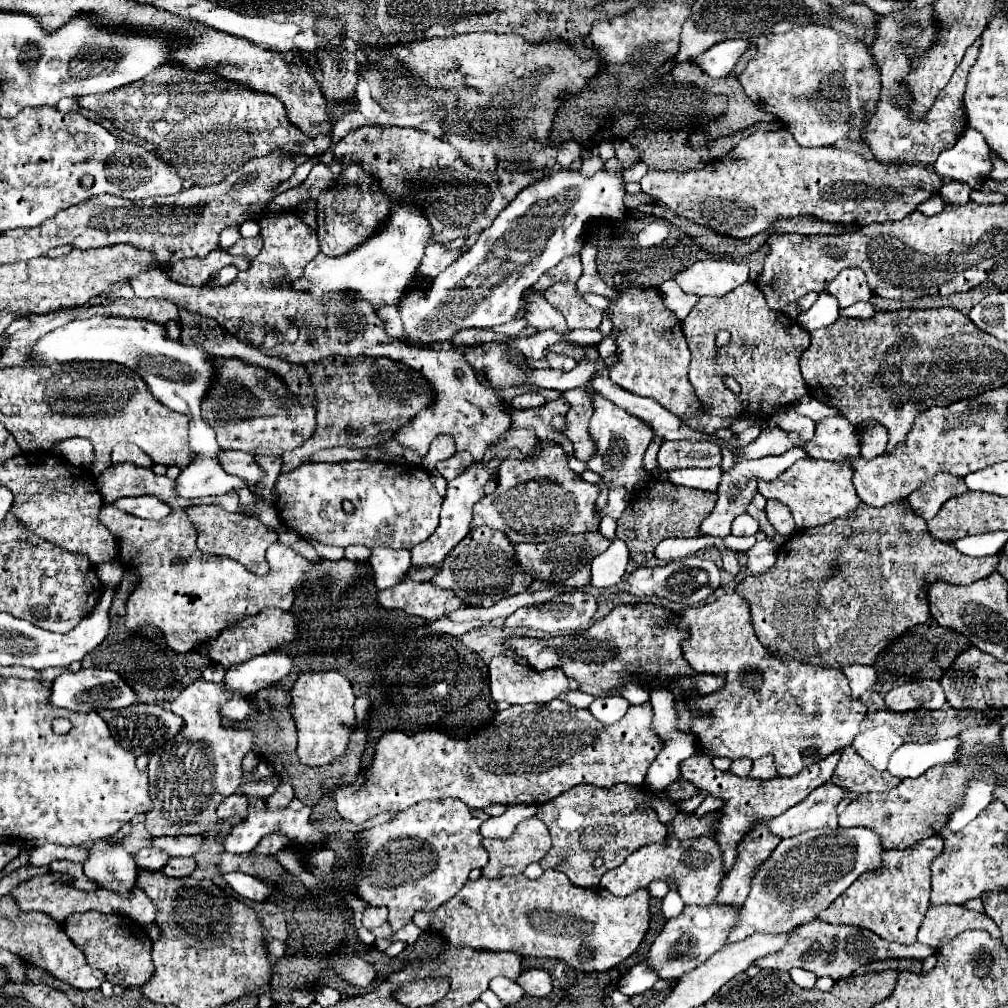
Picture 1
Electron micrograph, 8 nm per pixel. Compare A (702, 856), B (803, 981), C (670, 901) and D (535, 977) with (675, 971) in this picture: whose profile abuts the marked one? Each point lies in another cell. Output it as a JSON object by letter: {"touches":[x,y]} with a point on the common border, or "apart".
{"A":{"touches":[699,904]},"B":"apart","C":{"touches":[677,914]},"D":"apart"}

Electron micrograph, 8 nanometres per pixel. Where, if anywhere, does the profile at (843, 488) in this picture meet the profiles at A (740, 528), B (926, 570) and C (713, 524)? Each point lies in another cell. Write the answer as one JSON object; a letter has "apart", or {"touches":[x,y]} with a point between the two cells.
{"A":"apart","B":{"touches":[832,521]},"C":{"touches":[779,474]}}

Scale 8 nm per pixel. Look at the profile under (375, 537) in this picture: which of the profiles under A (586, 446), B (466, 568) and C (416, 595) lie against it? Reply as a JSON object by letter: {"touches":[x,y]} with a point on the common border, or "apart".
{"A":"apart","B":"apart","C":"apart"}

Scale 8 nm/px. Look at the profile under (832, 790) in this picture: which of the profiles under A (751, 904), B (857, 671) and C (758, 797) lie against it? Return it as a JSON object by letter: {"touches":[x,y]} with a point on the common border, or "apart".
{"A":{"touches":[807,830]},"B":"apart","C":{"touches":[801,800]}}

